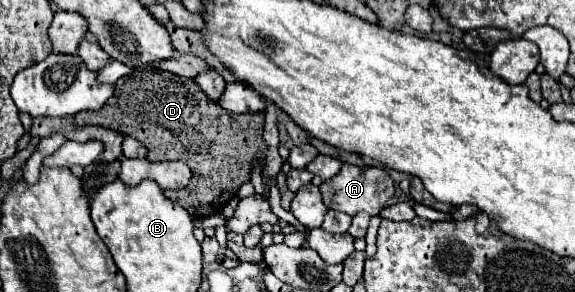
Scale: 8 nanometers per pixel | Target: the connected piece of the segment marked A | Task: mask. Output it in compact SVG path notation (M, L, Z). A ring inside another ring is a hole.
M344 163L342 171L336 177L332 177L330 181L324 181L320 185L320 193L322 193L324 205L328 209L344 211L348 215L356 215L358 211L378 215L382 211L382 207L388 203L388 199L394 197L394 183L392 183L390 175L384 169L378 169L378 167L360 169L360 167Z

